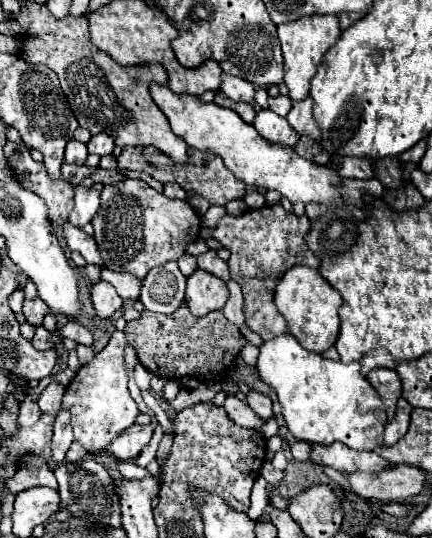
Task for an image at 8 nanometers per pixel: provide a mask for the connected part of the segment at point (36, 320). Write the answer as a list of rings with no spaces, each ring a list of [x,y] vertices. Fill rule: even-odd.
[[[25,299],[25,303],[23,303],[23,315],[25,315],[25,319],[27,319],[29,325],[39,327],[41,321],[43,321],[43,317],[47,313],[49,313],[49,307],[41,299],[33,299],[33,301]]]

